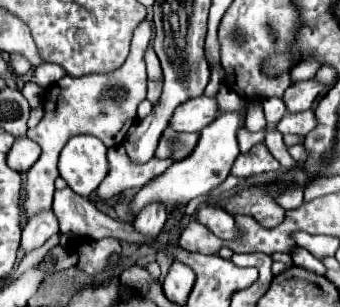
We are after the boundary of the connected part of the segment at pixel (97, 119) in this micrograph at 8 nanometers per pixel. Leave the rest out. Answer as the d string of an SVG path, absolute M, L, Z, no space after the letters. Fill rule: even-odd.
M143 20L133 34L131 52L121 68L105 74L87 74L79 78L63 76L59 82L49 86L47 92L43 92L41 106L45 108L45 116L33 130L27 132L27 138L35 140L43 150L39 160L27 172L27 180L25 180L25 196L21 206L27 220L33 218L37 212L51 208L53 192L55 192L53 182L59 176L57 172L59 152L69 142L69 138L77 134L91 134L97 136L107 148L119 146L125 140L125 132L131 128L131 124L137 118L137 106L139 102L145 100L147 94L147 72L145 72L143 54L149 42L151 42L151 24Z

